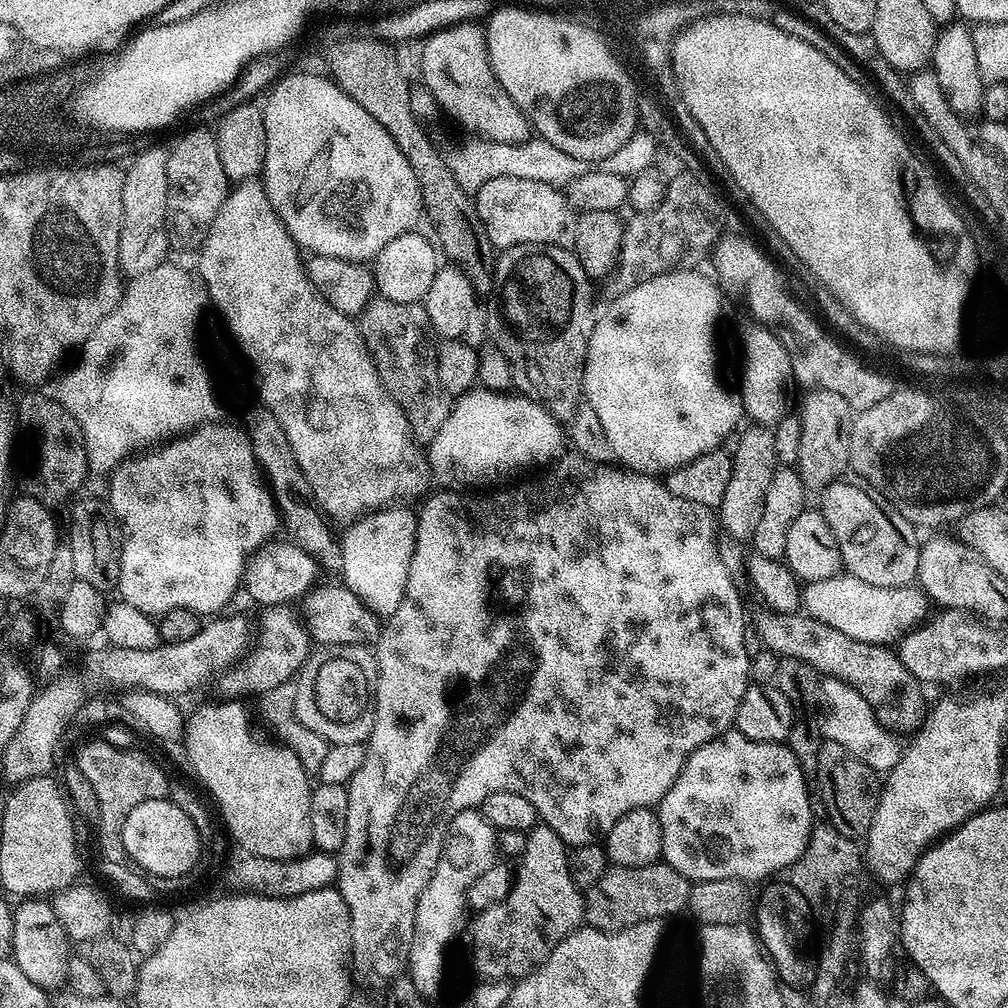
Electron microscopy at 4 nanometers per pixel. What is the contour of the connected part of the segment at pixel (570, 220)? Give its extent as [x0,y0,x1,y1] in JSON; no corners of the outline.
[474,178,577,249]

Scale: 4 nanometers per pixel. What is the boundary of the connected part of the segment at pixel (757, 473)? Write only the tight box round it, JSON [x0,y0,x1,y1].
[718,426,778,542]

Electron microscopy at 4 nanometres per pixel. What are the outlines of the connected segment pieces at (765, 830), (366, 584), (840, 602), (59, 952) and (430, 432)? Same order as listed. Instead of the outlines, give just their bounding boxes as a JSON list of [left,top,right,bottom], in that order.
[[658,730,814,882],[339,508,416,618],[802,574,929,645],[11,898,70,989],[358,299,453,446]]

